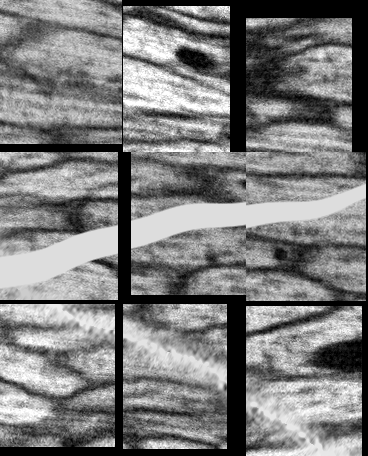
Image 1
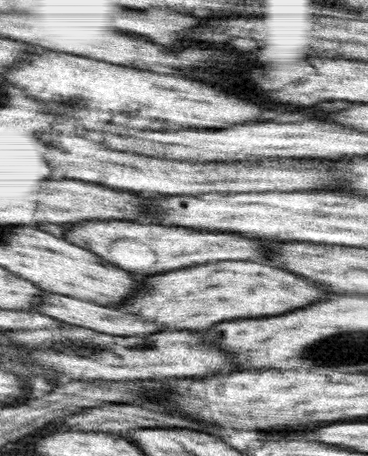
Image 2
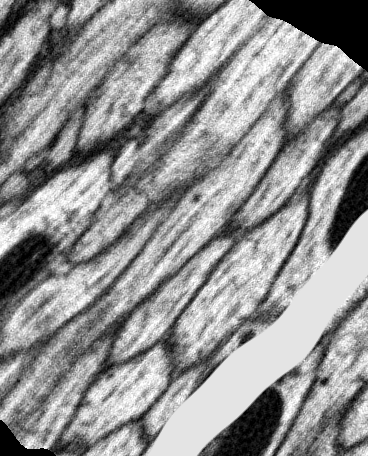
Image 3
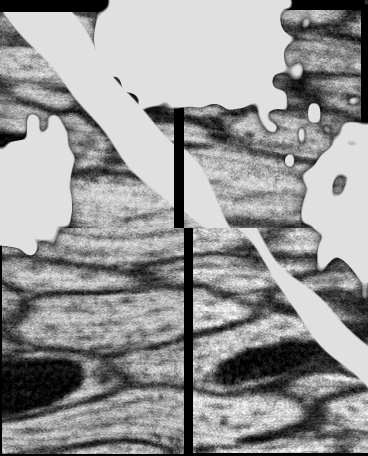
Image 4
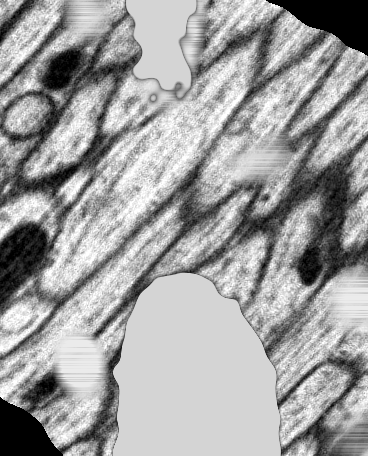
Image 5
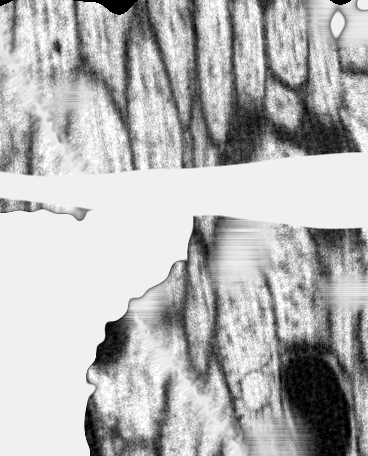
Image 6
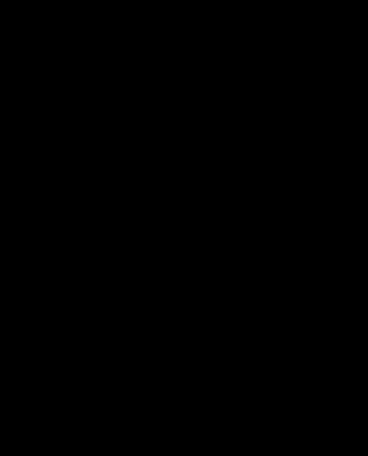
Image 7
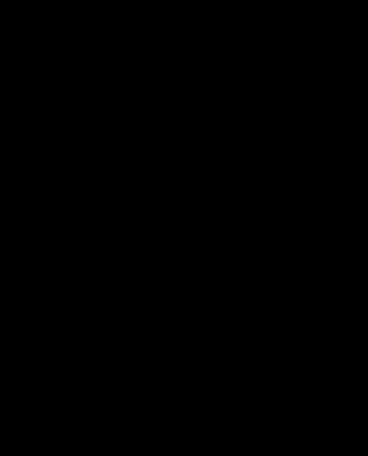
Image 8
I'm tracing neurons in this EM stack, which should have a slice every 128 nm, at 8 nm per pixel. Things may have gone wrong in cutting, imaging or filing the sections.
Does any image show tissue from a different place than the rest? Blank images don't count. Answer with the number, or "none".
none

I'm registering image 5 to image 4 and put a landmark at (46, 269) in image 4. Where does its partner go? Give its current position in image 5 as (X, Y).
(114, 319)

